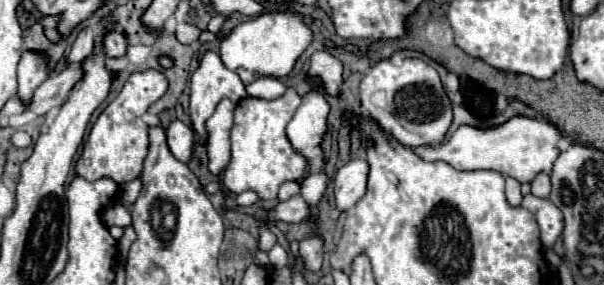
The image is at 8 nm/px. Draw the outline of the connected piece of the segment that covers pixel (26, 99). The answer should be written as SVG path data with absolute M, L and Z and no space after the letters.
M24 51L20 65L18 65L18 93L16 97L28 105L32 101L34 89L42 85L42 81L48 79L48 67L46 57L42 53Z

